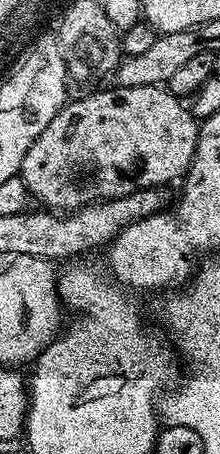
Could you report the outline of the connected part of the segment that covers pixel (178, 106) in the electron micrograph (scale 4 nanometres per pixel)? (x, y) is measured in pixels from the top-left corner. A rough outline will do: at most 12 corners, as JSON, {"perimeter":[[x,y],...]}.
{"perimeter":[[162,86],[67,101],[22,161],[69,212],[181,179],[199,123]]}

